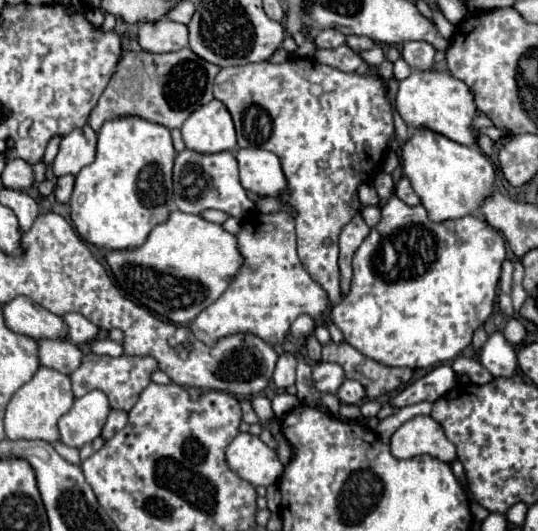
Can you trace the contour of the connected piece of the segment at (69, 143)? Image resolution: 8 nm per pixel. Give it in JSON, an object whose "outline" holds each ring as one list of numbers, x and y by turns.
{"outline":[[86,125,70,135,62,137,58,155,52,163,52,171,56,177,78,175,84,165,90,165,96,155,96,131]]}

